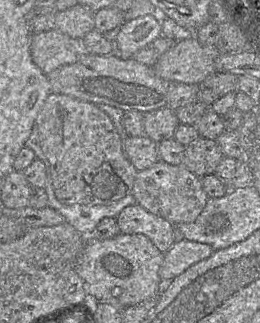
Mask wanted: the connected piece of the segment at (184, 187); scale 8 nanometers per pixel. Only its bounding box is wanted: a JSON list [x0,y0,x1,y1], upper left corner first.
[131,160,209,225]

